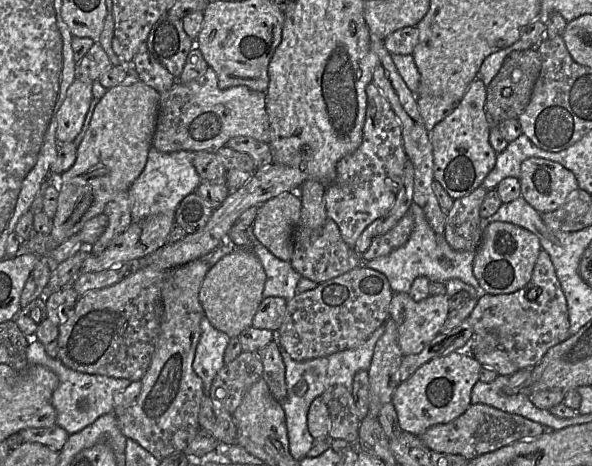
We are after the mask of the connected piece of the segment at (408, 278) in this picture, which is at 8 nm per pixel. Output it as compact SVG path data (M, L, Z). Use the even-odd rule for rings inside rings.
M413 203L409 212L414 218L414 226L408 241L390 254L378 257L364 264L369 269L376 270L384 274L393 290L397 293L409 293L412 283L420 276L427 277L431 282L447 282L451 279L460 279L471 285L481 294L484 292L473 273L473 260L476 251L455 251L446 241L444 234L437 234L428 223L423 210ZM447 259L449 261L441 261Z

